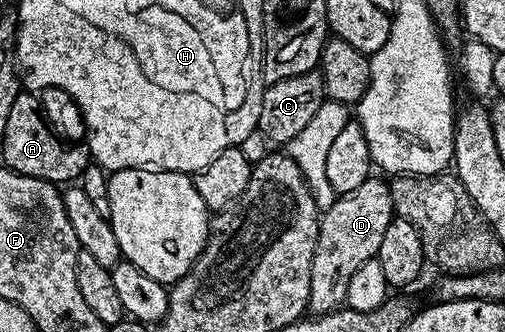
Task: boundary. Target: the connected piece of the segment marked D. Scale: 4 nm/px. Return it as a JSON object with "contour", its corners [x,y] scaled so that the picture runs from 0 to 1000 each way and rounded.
{"contour":[[[749,530],[727,536],[723,554],[699,566],[699,578],[669,587],[657,620],[638,636],[628,750],[620,756],[620,810],[612,828],[608,928],[618,949],[650,946],[685,913],[691,840],[715,795],[749,768],[762,687],[770,687],[780,645],[772,557]]]}

